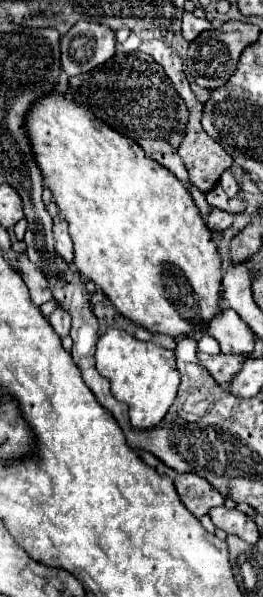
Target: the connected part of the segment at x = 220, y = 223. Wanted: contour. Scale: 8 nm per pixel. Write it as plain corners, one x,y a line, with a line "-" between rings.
211,210
209,218
207,218
207,226
209,230
227,230
233,224
233,214
225,212
225,210

